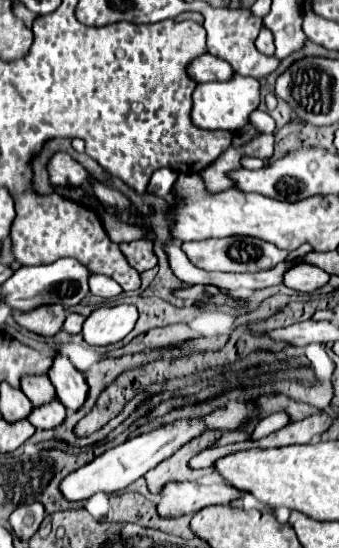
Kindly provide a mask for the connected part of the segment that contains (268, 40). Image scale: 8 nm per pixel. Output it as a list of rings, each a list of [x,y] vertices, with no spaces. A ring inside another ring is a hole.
[[[261,28],[259,38],[257,38],[257,48],[259,48],[259,52],[263,52],[267,56],[273,56],[273,52],[275,52],[273,36],[271,36],[271,32],[267,32],[267,28]]]

